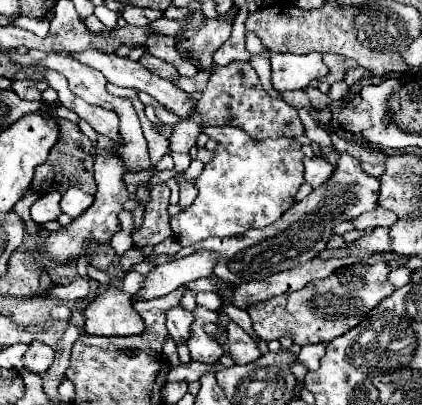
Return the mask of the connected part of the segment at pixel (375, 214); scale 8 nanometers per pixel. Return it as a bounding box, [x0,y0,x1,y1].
[349,208,395,230]

